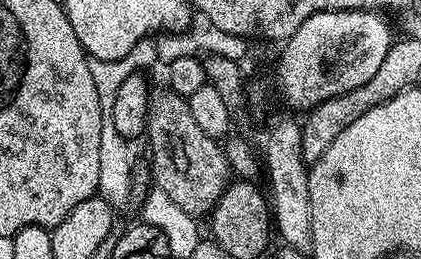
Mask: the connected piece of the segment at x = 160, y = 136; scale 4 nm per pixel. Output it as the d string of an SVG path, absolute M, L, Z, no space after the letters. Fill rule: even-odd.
M167 85L153 86L148 97L148 126L146 128L146 140L152 150L152 183L158 189L162 189L174 201L175 204L195 217L211 216L214 205L222 197L230 182L228 162L224 156L224 148L217 140L211 139L207 133L194 121L190 114L188 100L174 93Z

